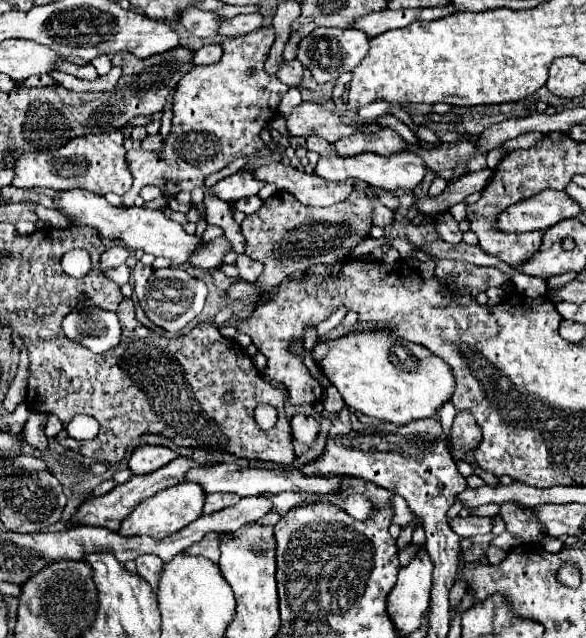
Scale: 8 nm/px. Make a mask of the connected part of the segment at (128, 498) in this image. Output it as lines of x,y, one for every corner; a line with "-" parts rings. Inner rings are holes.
177,457
177,459
173,459
173,463
161,467
161,471
155,471
153,475
133,475
127,483
117,485
117,487
111,489
109,493
85,501
85,503
77,509
77,513
73,515
71,523
75,523
75,525
91,525
91,527
105,527
105,529
117,531
119,525
121,525
121,521
123,521
141,501
145,501
147,497
155,495
157,491
163,491
163,489
167,489
167,487
173,487
173,485
181,483
181,475
185,475
185,471
189,471
189,467
197,467
197,463
195,463
193,459
187,459
187,457

